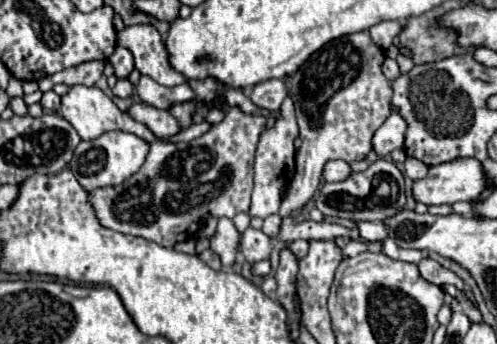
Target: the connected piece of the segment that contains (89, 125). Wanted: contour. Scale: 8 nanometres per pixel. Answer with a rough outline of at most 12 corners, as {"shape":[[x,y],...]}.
{"shape":[[72,85],[60,113],[84,141],[120,129],[154,133],[98,87]]}

